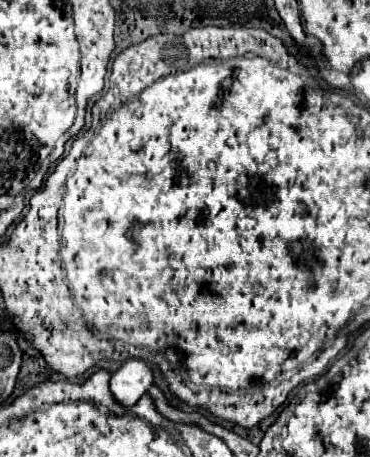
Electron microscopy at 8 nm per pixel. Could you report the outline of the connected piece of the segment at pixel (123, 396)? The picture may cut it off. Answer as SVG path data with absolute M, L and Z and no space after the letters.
M125 360L111 376L111 392L117 402L133 406L153 384L153 372L143 360Z

